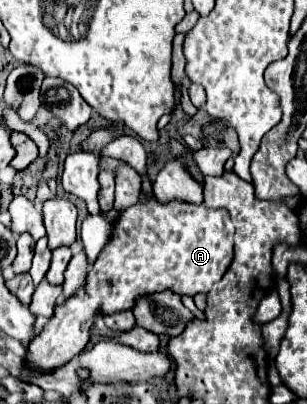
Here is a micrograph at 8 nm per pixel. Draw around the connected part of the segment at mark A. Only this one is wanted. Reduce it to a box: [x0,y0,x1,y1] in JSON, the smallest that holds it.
[27,196,235,370]

